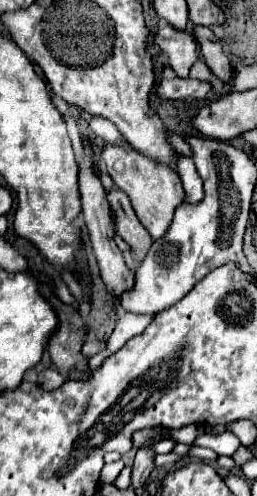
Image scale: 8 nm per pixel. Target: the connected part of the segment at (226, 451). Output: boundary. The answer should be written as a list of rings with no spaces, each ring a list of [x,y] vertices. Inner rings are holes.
[[[223,432],[219,436],[211,436],[211,434],[201,434],[195,438],[193,446],[205,446],[205,448],[211,448],[215,454],[221,454],[221,456],[233,456],[233,452],[237,450],[237,436],[233,432]]]

